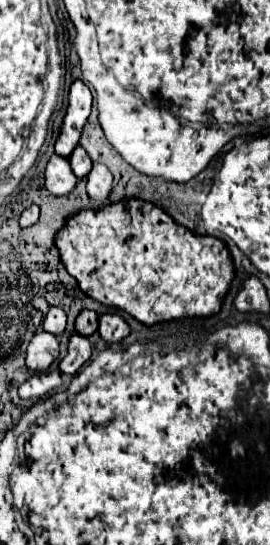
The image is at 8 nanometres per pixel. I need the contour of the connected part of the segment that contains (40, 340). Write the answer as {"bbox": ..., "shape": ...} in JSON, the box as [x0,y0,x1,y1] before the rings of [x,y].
{"bbox":[27,330,59,372],"shape":[[[37,330],[33,334],[33,340],[27,346],[27,366],[33,372],[45,372],[49,370],[51,362],[59,356],[59,342],[51,332]]]}

